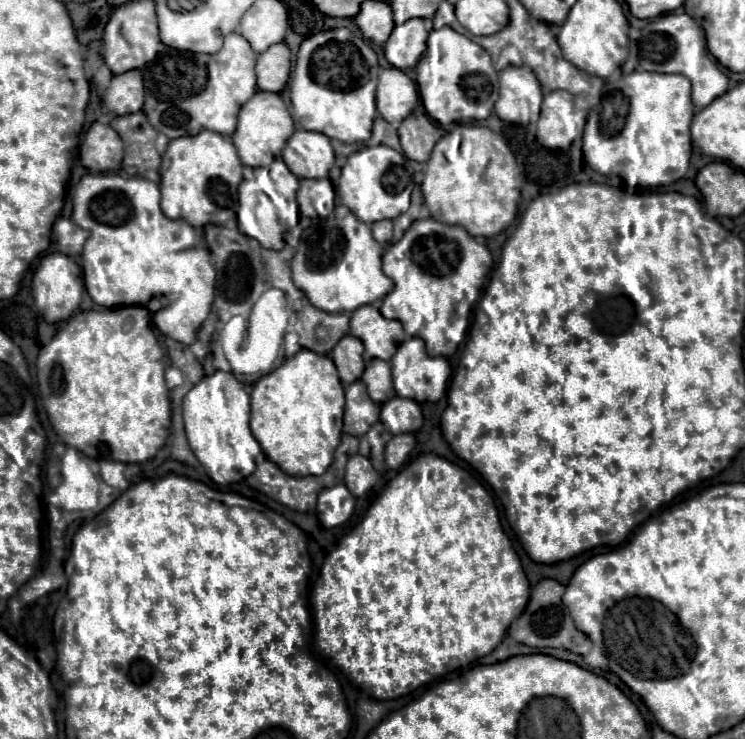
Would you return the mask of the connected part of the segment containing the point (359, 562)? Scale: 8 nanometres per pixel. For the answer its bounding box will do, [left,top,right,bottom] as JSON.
[313,453,529,701]

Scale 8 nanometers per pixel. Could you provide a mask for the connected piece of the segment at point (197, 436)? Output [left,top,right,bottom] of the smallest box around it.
[183,371,261,485]

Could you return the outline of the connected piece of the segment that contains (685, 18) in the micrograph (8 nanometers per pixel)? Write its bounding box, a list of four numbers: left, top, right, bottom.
[639,13,729,109]

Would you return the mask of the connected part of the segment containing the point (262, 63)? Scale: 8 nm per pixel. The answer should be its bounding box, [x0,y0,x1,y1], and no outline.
[257,43,291,93]

